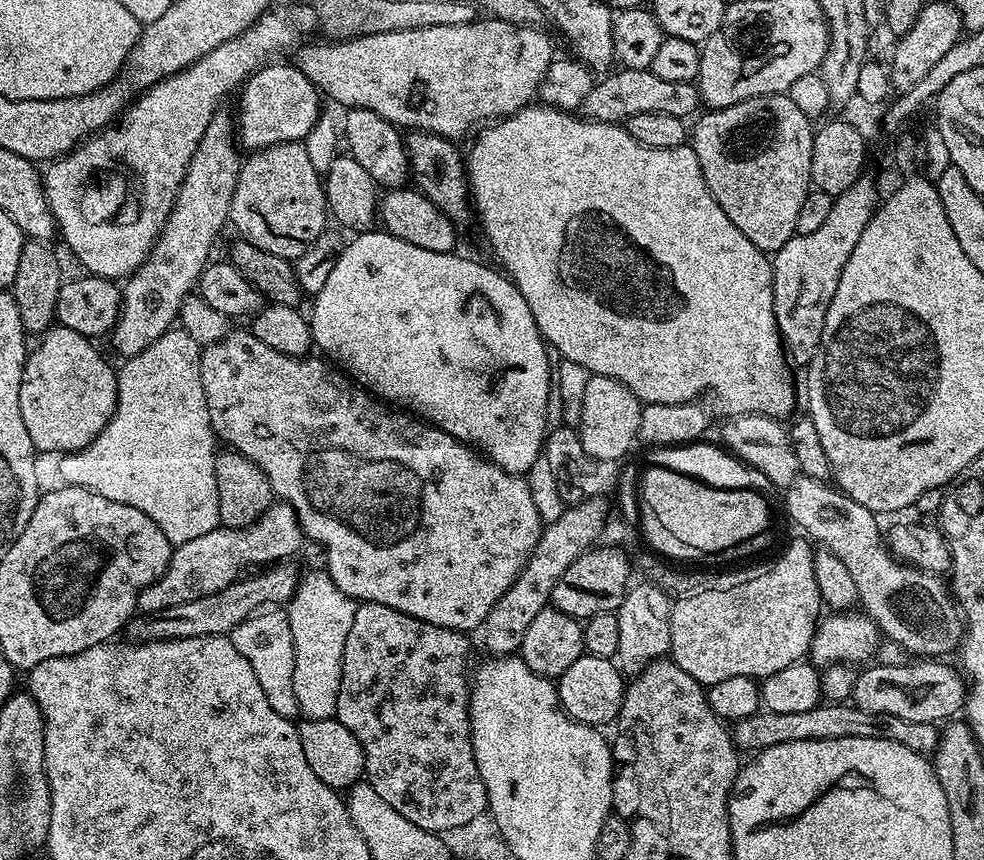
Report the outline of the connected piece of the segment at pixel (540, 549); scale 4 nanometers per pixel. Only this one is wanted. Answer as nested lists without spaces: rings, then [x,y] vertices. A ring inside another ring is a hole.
[[[597,498],[565,507],[562,518],[541,531],[540,540],[534,546],[526,566],[520,571],[510,590],[506,590],[506,594],[498,598],[498,602],[494,602],[490,614],[486,614],[484,619],[484,644],[492,651],[489,653],[493,657],[515,656],[519,653],[522,638],[526,638],[526,626],[534,622],[534,617],[542,609],[549,607],[552,591],[554,586],[558,586],[562,574],[566,574],[575,560],[601,539],[605,525],[610,520],[605,500]]]

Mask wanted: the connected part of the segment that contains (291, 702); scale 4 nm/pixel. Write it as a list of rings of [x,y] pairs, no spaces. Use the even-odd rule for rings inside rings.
[[[264,610],[253,614],[241,622],[230,633],[234,646],[238,646],[238,654],[254,666],[254,674],[258,674],[258,682],[267,694],[270,706],[274,706],[277,714],[289,718],[300,716],[298,698],[294,698],[294,638],[290,634],[290,622],[287,615],[280,610]]]

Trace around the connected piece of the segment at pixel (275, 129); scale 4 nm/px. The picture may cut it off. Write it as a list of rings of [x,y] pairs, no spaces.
[[[269,62],[253,72],[239,89],[240,108],[244,117],[238,120],[238,140],[248,150],[269,148],[291,140],[303,141],[320,116],[322,93],[302,74],[295,63]]]

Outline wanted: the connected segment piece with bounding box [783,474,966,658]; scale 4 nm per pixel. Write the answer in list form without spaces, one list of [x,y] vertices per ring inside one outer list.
[[[799,475],[797,476],[795,482],[786,489],[783,493],[784,496],[784,508],[788,511],[788,516],[801,528],[803,535],[805,537],[811,538],[817,545],[828,548],[833,552],[838,558],[842,558],[842,563],[846,566],[846,570],[850,570],[850,578],[854,578],[854,586],[858,586],[858,594],[860,599],[858,601],[859,607],[876,623],[876,627],[880,629],[881,633],[885,637],[888,636],[897,644],[900,648],[905,648],[908,652],[913,652],[913,657],[916,658],[944,658],[947,657],[947,652],[955,653],[960,647],[960,642],[964,638],[966,631],[966,625],[964,623],[964,618],[961,609],[958,607],[947,583],[944,584],[939,575],[934,572],[923,572],[917,568],[912,567],[910,564],[903,564],[901,560],[897,560],[891,552],[888,551],[888,545],[886,543],[885,537],[882,535],[882,528],[880,532],[880,524],[878,521],[877,513],[866,510],[866,506],[862,506],[858,502],[854,502],[854,498],[845,496],[839,488],[833,486],[831,483],[825,482],[823,480],[816,480],[813,476]]]

